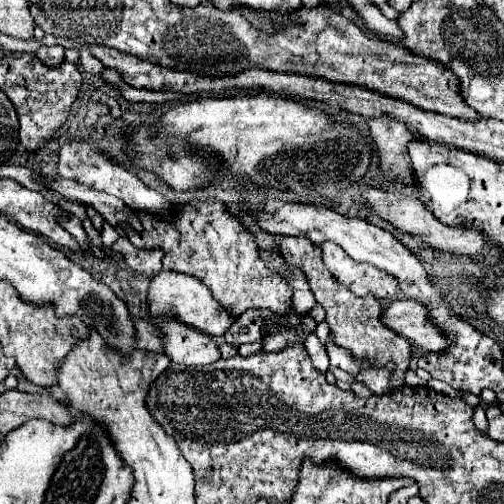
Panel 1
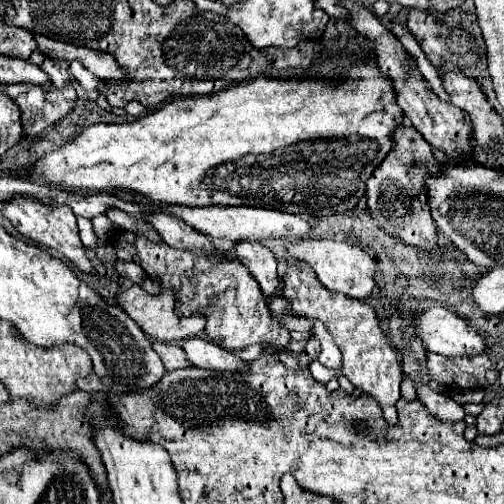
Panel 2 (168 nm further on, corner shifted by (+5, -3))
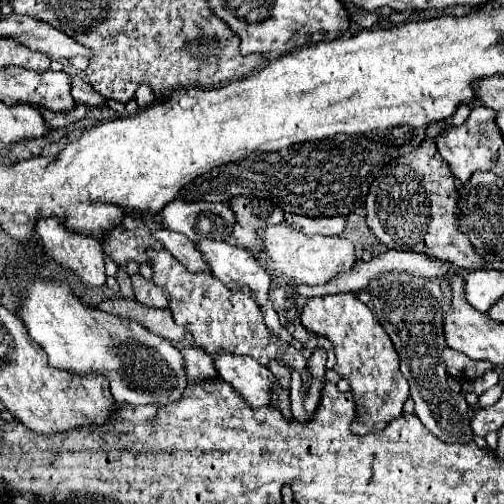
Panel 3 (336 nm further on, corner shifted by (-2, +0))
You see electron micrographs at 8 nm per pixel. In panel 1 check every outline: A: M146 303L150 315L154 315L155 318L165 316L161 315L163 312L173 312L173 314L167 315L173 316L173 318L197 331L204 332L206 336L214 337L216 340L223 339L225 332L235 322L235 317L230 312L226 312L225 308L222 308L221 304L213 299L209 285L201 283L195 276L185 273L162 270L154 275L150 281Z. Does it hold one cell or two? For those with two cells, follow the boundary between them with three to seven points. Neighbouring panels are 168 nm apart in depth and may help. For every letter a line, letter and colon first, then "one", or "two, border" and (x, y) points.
A: one

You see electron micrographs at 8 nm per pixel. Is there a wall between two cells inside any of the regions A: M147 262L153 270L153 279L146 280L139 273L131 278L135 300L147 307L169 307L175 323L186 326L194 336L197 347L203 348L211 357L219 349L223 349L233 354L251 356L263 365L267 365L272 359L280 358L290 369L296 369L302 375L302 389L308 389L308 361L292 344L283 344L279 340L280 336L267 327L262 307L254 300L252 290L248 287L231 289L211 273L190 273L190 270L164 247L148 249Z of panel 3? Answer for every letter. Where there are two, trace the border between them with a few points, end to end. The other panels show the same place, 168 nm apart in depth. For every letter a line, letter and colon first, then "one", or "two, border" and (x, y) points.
A: two, border (152, 281), (166, 292), (168, 306)

